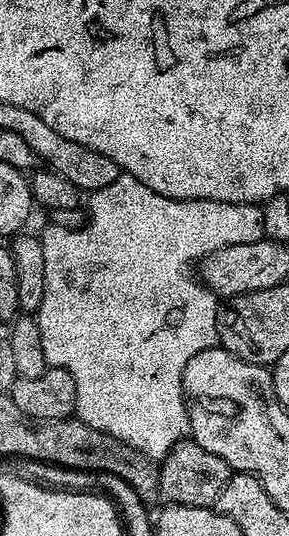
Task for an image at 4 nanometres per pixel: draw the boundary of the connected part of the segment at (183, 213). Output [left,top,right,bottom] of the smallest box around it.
[36,173,263,460]

